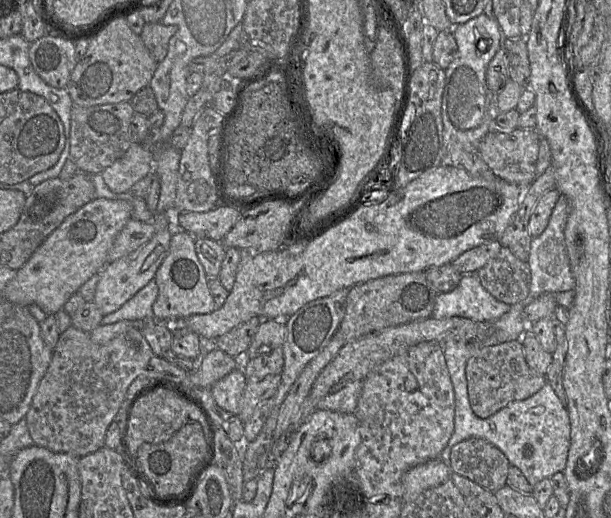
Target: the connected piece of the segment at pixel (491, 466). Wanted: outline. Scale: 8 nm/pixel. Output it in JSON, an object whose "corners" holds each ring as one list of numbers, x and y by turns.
{"corners":[[470,438,453,446,450,453,452,473,461,475,495,493,507,485,510,463,493,444]]}

